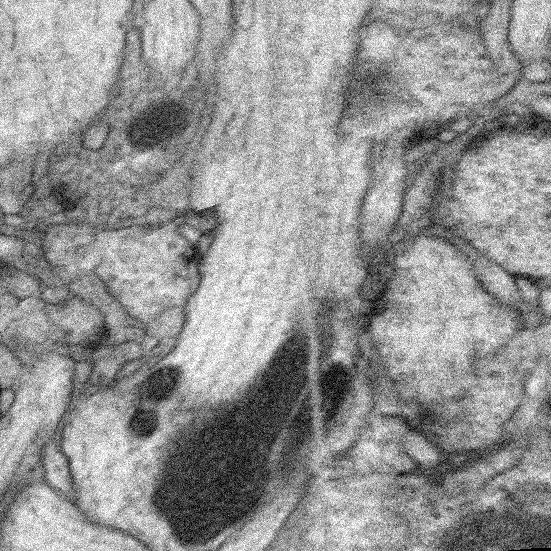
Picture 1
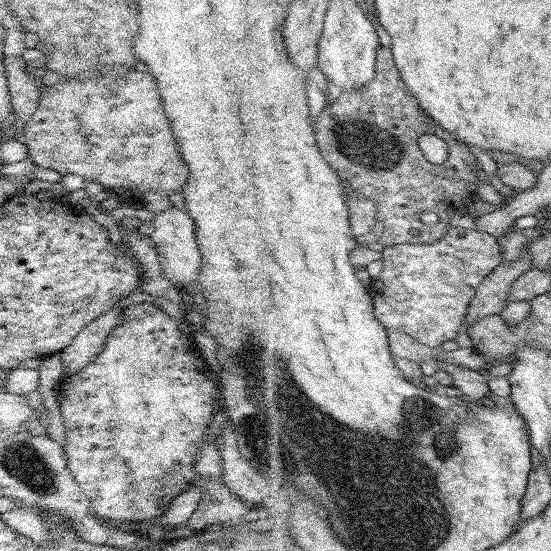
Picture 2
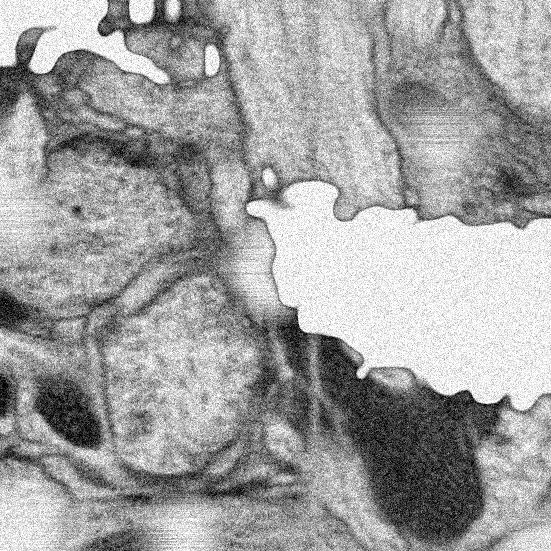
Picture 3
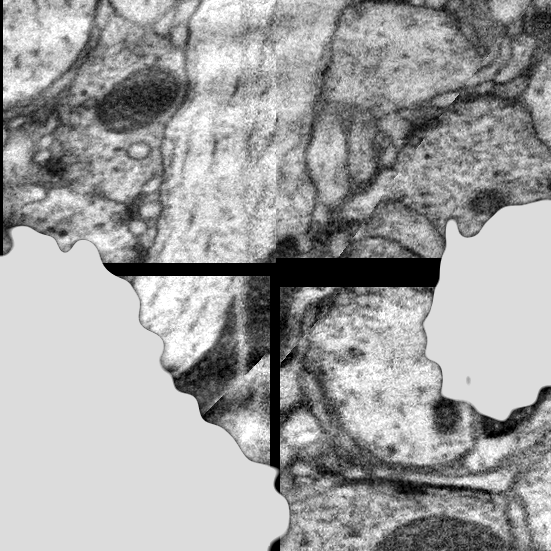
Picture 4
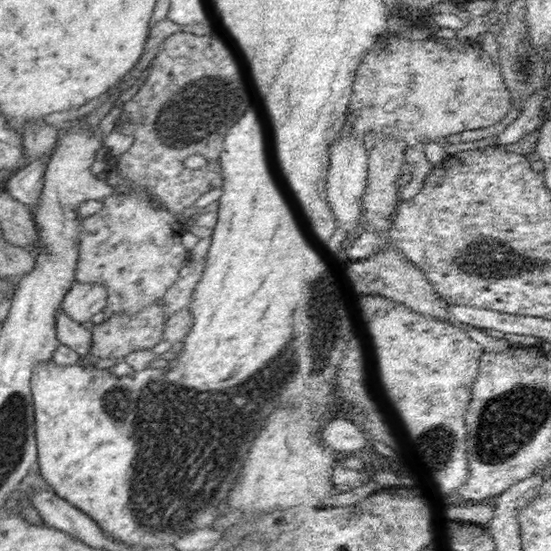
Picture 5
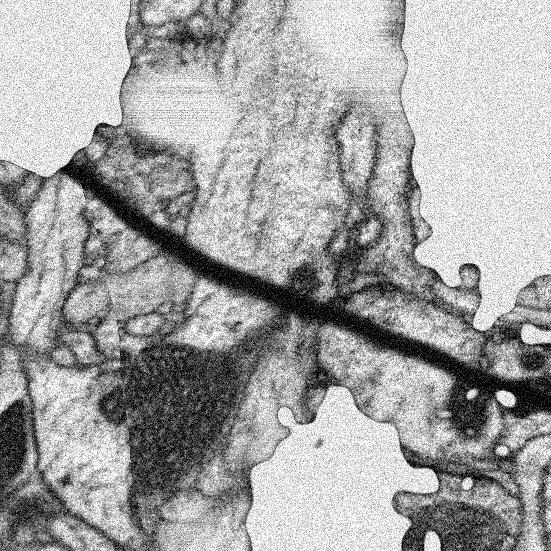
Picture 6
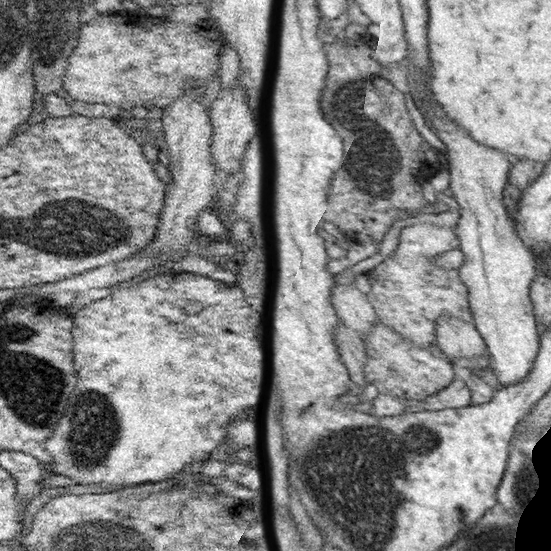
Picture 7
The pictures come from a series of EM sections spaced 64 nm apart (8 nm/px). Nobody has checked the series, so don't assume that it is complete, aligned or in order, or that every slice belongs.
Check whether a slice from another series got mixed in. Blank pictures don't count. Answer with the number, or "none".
none

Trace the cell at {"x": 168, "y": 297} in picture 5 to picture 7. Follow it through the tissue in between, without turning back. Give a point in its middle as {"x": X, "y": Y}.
{"x": 352, "y": 305}

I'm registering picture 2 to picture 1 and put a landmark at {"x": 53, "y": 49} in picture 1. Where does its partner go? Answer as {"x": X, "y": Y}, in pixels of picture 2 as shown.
{"x": 464, "y": 59}

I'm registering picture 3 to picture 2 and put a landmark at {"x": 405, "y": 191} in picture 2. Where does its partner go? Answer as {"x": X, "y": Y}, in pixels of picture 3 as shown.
{"x": 463, "y": 166}

